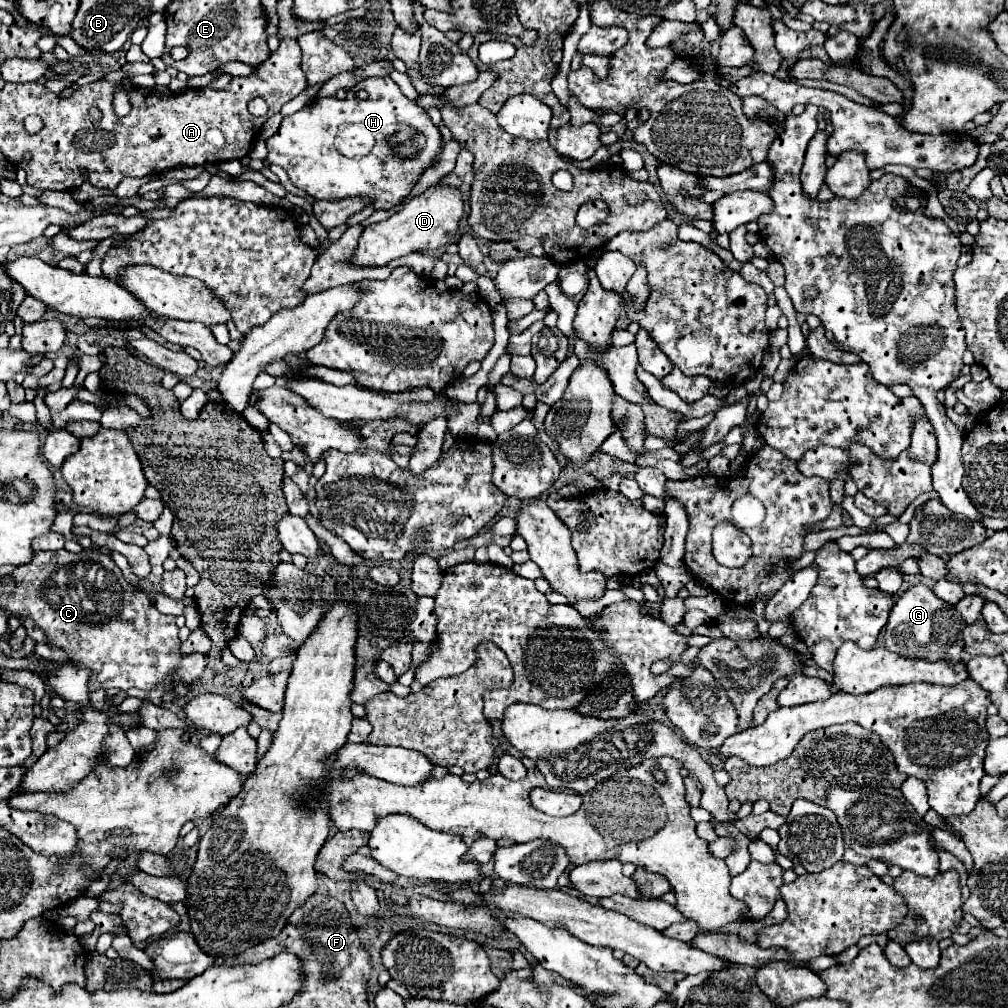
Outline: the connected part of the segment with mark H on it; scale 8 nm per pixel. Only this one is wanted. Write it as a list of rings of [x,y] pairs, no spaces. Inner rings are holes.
[[[387,75],[387,77],[369,77],[361,81],[347,93],[347,99],[335,99],[335,97],[325,97],[325,99],[313,99],[307,103],[301,111],[283,117],[279,131],[267,139],[267,161],[283,167],[291,179],[291,183],[315,199],[343,199],[343,197],[353,197],[353,195],[367,195],[375,201],[375,209],[391,209],[397,205],[409,191],[413,189],[413,183],[417,181],[417,175],[423,173],[433,157],[439,151],[441,145],[441,133],[429,119],[425,111],[421,111],[415,101],[409,101],[399,86]],[[357,90],[367,91],[367,99],[357,99],[354,94]],[[399,123],[413,127],[415,131],[421,131],[427,137],[425,149],[421,149],[415,157],[399,157],[393,153],[389,145],[389,137],[397,133]]]

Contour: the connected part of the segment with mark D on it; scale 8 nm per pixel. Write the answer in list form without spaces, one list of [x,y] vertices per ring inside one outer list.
[[[433,185],[425,193],[413,197],[399,213],[391,215],[387,221],[365,227],[349,263],[353,267],[383,267],[389,261],[409,255],[413,251],[435,251],[455,241],[461,215],[463,215],[461,193],[457,189]]]

